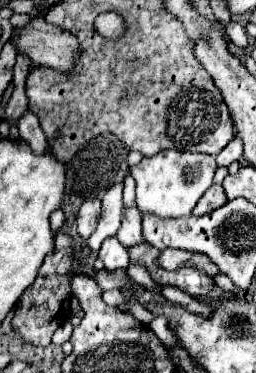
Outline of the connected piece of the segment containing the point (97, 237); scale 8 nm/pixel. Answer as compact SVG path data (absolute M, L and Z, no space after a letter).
M114 184L102 198L102 214L100 214L100 220L98 220L98 228L94 230L94 234L86 240L88 248L92 252L100 250L102 242L110 236L116 236L118 228L120 228L120 222L122 222L122 208L124 208L124 202L122 202L122 184Z

